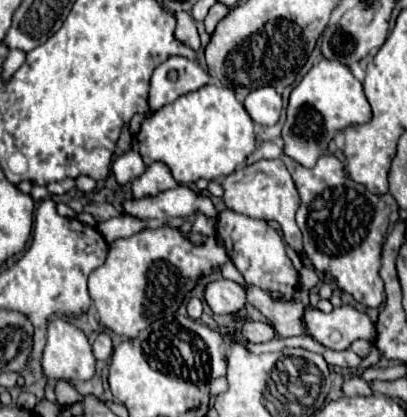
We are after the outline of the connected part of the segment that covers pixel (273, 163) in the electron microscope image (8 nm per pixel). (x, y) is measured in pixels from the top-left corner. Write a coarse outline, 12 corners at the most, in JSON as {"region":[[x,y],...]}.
{"region":[[284,162],[240,166],[222,182],[230,210],[276,220],[302,258],[298,190]]}

